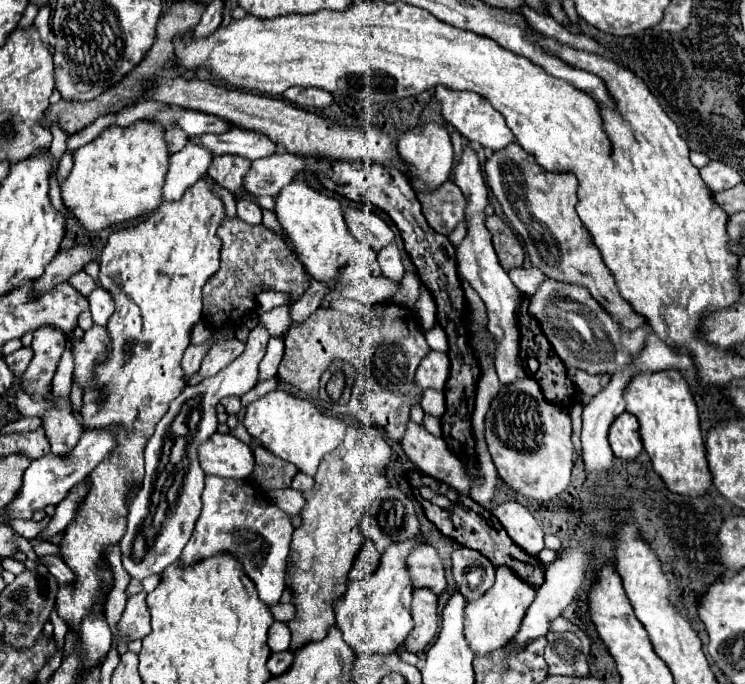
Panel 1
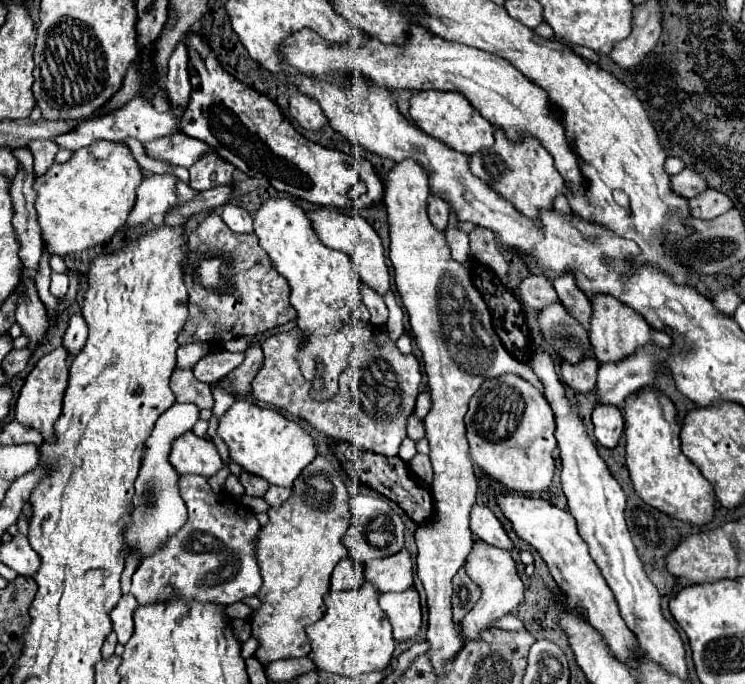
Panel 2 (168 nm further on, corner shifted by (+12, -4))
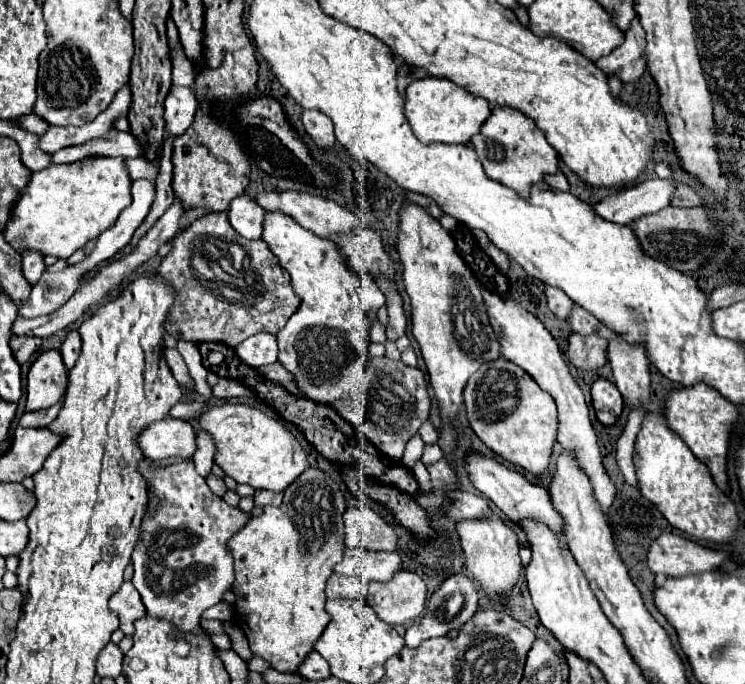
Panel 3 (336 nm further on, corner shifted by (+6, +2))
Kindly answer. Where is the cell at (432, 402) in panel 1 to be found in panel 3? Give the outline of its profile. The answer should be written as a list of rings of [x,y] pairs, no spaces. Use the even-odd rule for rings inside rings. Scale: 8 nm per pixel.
[[[414,434],[414,436],[410,438],[410,442],[406,444],[406,450],[404,450],[404,456],[402,456],[402,464],[412,470],[414,458],[420,458],[420,456],[422,456],[422,448],[424,448],[424,442],[422,442],[420,434]]]

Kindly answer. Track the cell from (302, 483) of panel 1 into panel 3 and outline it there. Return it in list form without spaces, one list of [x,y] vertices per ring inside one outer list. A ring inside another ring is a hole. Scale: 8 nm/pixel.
[[[256,490],[254,492],[254,502],[256,502],[256,506],[268,506],[268,504],[278,506],[282,502],[282,494],[272,492],[272,490]]]

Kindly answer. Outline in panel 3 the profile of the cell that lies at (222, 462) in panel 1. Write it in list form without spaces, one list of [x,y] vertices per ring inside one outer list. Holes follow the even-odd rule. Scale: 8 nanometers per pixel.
[[[168,416],[162,422],[156,422],[150,432],[142,434],[138,444],[150,460],[176,456],[190,460],[196,452],[196,430],[190,422]]]

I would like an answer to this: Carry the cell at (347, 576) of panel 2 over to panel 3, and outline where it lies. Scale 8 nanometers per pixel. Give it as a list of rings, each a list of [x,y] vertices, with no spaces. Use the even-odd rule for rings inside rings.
[[[332,574],[328,578],[328,586],[326,586],[326,596],[328,598],[362,598],[366,592],[366,582],[352,578],[352,576],[344,576],[344,574]]]

